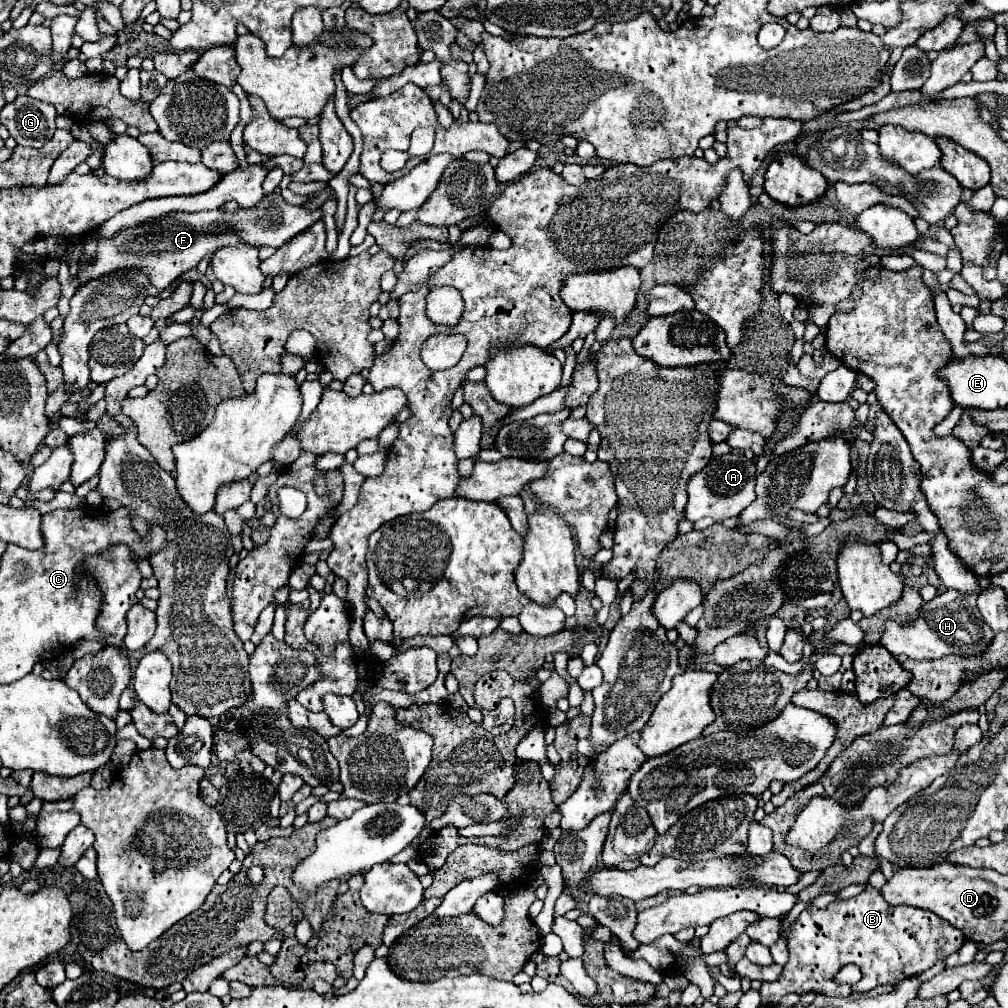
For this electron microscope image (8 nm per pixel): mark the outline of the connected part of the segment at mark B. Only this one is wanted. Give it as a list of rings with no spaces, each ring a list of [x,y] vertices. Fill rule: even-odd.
[[[867,884],[861,894],[849,900],[837,898],[823,910],[809,906],[799,914],[793,930],[787,934],[789,962],[783,966],[783,974],[777,982],[763,982],[759,990],[761,1004],[779,1004],[789,992],[799,996],[823,992],[827,996],[847,998],[855,992],[869,992],[879,984],[895,984],[903,978],[921,974],[959,950],[963,942],[963,932],[943,922],[937,914],[911,906],[891,906],[883,900],[879,890]],[[845,964],[857,964],[863,972],[863,980],[855,986],[833,982],[833,976]]]

